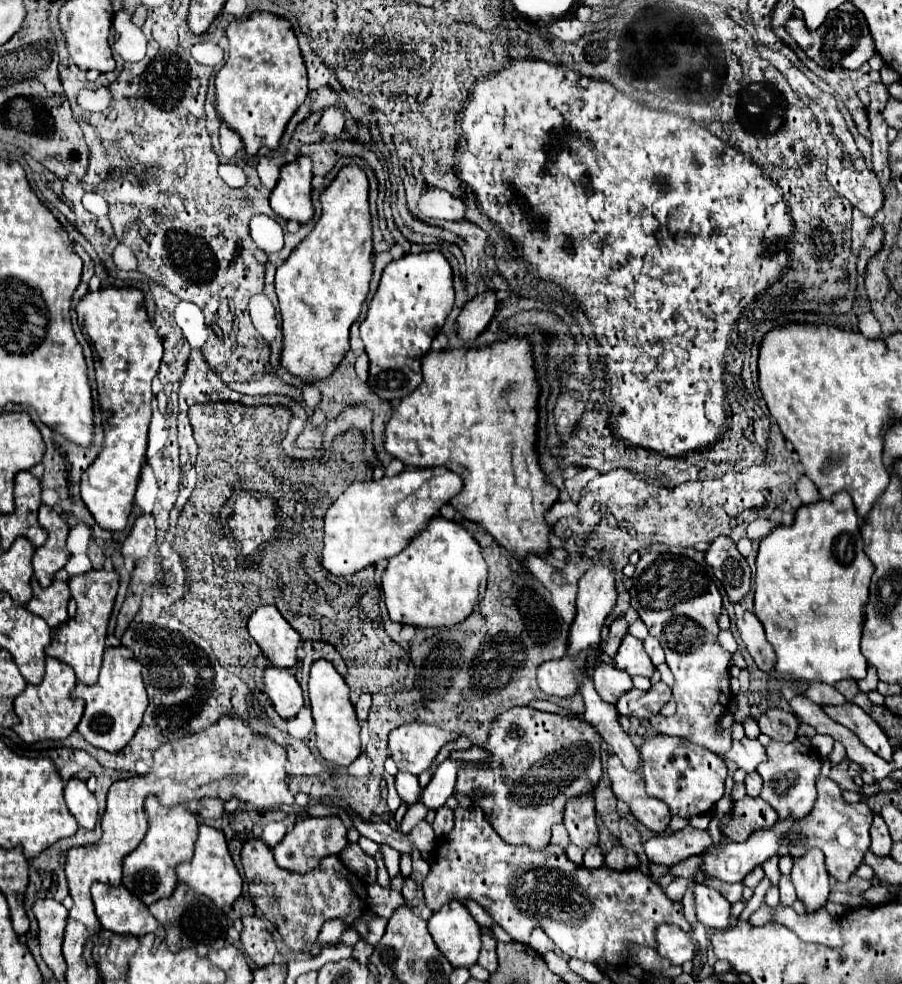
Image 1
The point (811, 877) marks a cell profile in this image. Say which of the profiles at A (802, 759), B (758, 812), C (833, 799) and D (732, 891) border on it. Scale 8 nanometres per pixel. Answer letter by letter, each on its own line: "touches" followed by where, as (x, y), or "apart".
A: apart
B: apart
C: touches (822, 853)
D: apart

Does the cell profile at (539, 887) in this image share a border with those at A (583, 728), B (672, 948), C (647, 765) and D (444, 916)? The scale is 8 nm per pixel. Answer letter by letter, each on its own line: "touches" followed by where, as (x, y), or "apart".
A: touches (500, 834)
B: touches (667, 924)
C: apart
D: touches (448, 902)

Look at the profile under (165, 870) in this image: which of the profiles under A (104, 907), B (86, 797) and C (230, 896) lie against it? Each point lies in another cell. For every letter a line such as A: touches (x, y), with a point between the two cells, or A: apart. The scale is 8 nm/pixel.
A: touches (134, 895)
B: apart
C: touches (190, 858)

